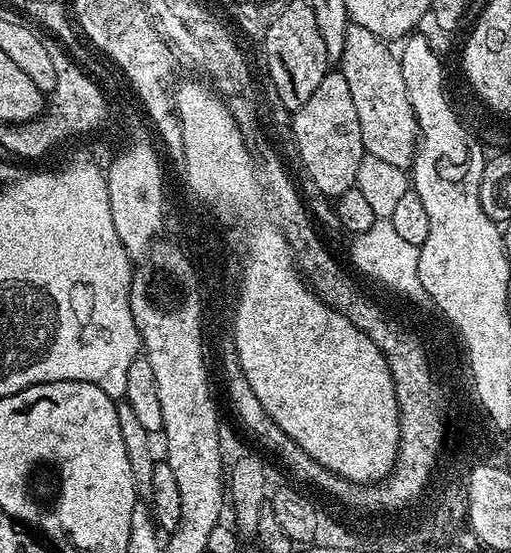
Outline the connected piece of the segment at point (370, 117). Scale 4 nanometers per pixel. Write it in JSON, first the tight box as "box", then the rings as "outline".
{"box":[341,23,419,169],"outline":[[[351,23],[345,33],[341,70],[345,82],[349,84],[353,105],[357,108],[357,121],[361,121],[364,152],[381,157],[381,161],[389,165],[407,169],[411,166],[411,156],[419,142],[419,126],[409,105],[399,55],[391,52],[391,47],[392,44],[380,35],[369,33],[369,29],[361,29],[361,25]]]}

